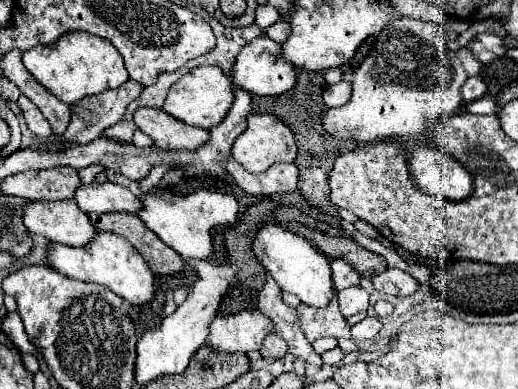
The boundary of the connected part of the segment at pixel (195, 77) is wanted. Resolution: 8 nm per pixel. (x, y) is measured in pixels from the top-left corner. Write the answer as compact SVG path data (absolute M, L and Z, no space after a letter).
M195 67L189 73L185 73L169 89L169 95L167 95L163 109L187 125L209 129L213 125L219 125L225 119L231 105L233 105L233 83L231 83L231 79L217 67Z

